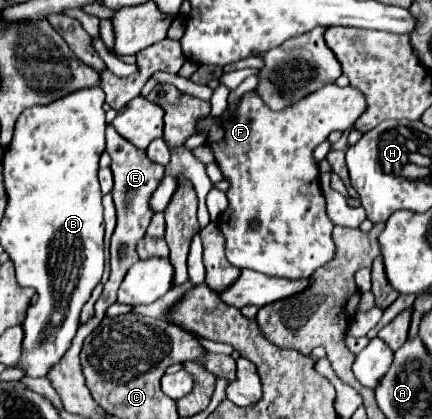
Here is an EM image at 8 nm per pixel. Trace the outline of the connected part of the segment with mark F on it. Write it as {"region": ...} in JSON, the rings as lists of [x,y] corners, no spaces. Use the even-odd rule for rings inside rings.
{"region":[[[327,84],[321,90],[311,92],[311,96],[307,94],[307,98],[295,102],[295,106],[287,106],[283,112],[273,112],[263,100],[259,100],[259,94],[251,90],[237,100],[233,110],[227,108],[219,118],[211,114],[207,118],[199,118],[197,134],[207,138],[207,146],[213,150],[223,178],[229,182],[229,206],[219,216],[219,228],[225,236],[227,260],[233,266],[295,280],[309,278],[335,256],[335,244],[331,240],[333,224],[325,214],[325,198],[319,186],[319,164],[313,158],[313,150],[317,144],[325,142],[333,130],[351,128],[365,108],[365,96],[359,90]],[[253,220],[257,220],[255,228],[251,226]]]}

